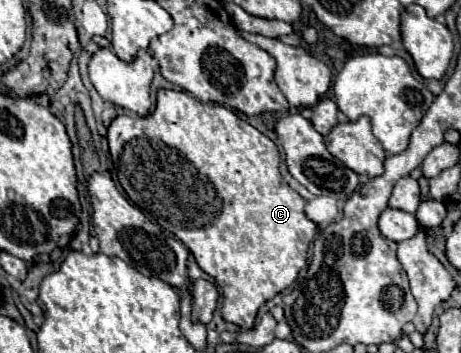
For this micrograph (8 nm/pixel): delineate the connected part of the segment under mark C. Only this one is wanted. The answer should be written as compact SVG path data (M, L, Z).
M158 90L158 102L156 102L156 110L150 112L148 116L118 116L112 120L110 128L108 128L108 144L110 144L110 156L118 174L118 180L124 188L124 192L128 194L128 198L144 212L150 214L164 230L170 230L176 234L176 238L192 252L192 256L196 258L198 266L210 274L216 284L222 288L222 296L224 296L224 304L222 304L222 318L226 322L238 324L240 328L252 328L254 320L256 320L256 312L258 308L274 298L278 292L282 292L284 288L288 288L298 272L304 268L306 256L308 256L308 248L310 242L314 240L318 228L312 220L306 218L304 214L304 200L282 180L278 164L280 164L280 156L278 156L278 148L276 144L264 136L262 132L258 132L256 128L252 128L248 122L240 120L232 110L220 106L220 104L204 104L200 100L196 100L194 96L190 96L188 92L182 90Z

